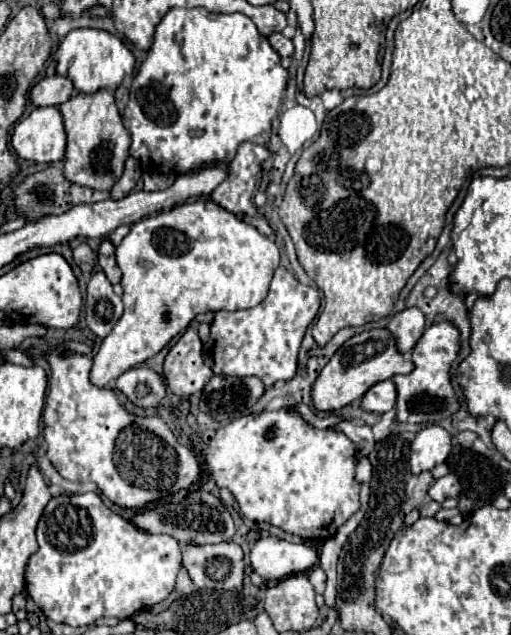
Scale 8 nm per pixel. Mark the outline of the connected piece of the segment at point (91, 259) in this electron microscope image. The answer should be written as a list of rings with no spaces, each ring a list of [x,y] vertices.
[[[81,243],[81,245],[73,245],[71,251],[73,251],[73,261],[75,261],[75,265],[77,265],[83,273],[91,273],[91,271],[93,271],[93,265],[95,265],[95,253],[91,251],[91,247],[89,247],[87,243]]]

